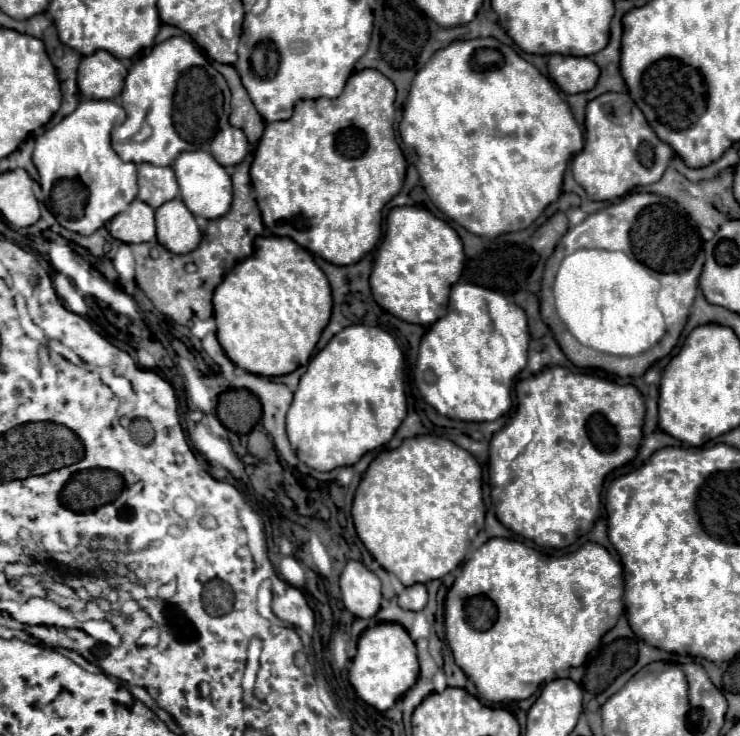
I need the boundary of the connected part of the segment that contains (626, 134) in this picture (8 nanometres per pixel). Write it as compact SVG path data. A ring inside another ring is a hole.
M603 93L587 103L585 147L573 157L571 171L593 201L613 201L633 187L659 181L671 159L673 149L655 135L627 93ZM627 117L629 123L623 123Z

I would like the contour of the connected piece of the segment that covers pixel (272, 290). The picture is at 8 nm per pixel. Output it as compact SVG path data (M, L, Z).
M257 237L253 241L253 255L239 261L227 275L225 279L221 281L221 285L215 289L215 295L213 295L213 309L215 309L215 321L217 321L217 339L223 347L223 351L229 355L229 359L233 359L233 363L237 363L237 367L249 371L249 373L255 373L255 375L265 375L265 377L279 377L279 375L287 375L287 373L293 373L297 367L301 365L307 365L311 355L313 355L313 349L319 341L319 335L321 331L327 327L329 323L329 317L331 317L331 307L333 307L333 297L331 297L331 287L329 287L329 281L325 279L325 273L319 269L319 265L313 261L313 255L303 249L301 245L297 245L293 239L289 237Z

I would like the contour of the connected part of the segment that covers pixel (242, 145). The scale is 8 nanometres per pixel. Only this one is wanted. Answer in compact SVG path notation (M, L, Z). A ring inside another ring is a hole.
M229 127L225 131L219 131L215 139L211 141L211 155L221 163L223 167L227 165L237 165L245 159L247 155L247 137L241 129Z

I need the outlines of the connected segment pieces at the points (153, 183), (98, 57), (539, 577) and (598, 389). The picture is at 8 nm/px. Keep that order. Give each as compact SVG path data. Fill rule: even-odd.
M151 163L139 165L137 199L149 203L153 209L179 195L175 173L171 167L157 167Z
M95 51L89 57L83 57L77 71L77 85L83 97L87 99L117 99L127 67L107 51Z
M489 539L463 565L445 601L445 639L453 651L455 663L477 685L479 693L493 703L523 701L531 697L557 671L579 667L585 663L589 651L597 647L603 635L611 631L624 613L625 579L623 563L597 543L587 541L577 553L565 557L543 555L515 539ZM473 595L487 595L497 607L497 625L477 631L467 625L463 599Z
M547 367L541 373L519 381L515 391L517 413L493 435L489 445L492 502L496 506L497 519L507 529L537 545L561 549L575 543L581 531L587 533L593 527L599 517L605 477L637 455L643 439L645 401L633 385L617 385L597 375L573 373L567 367Z

